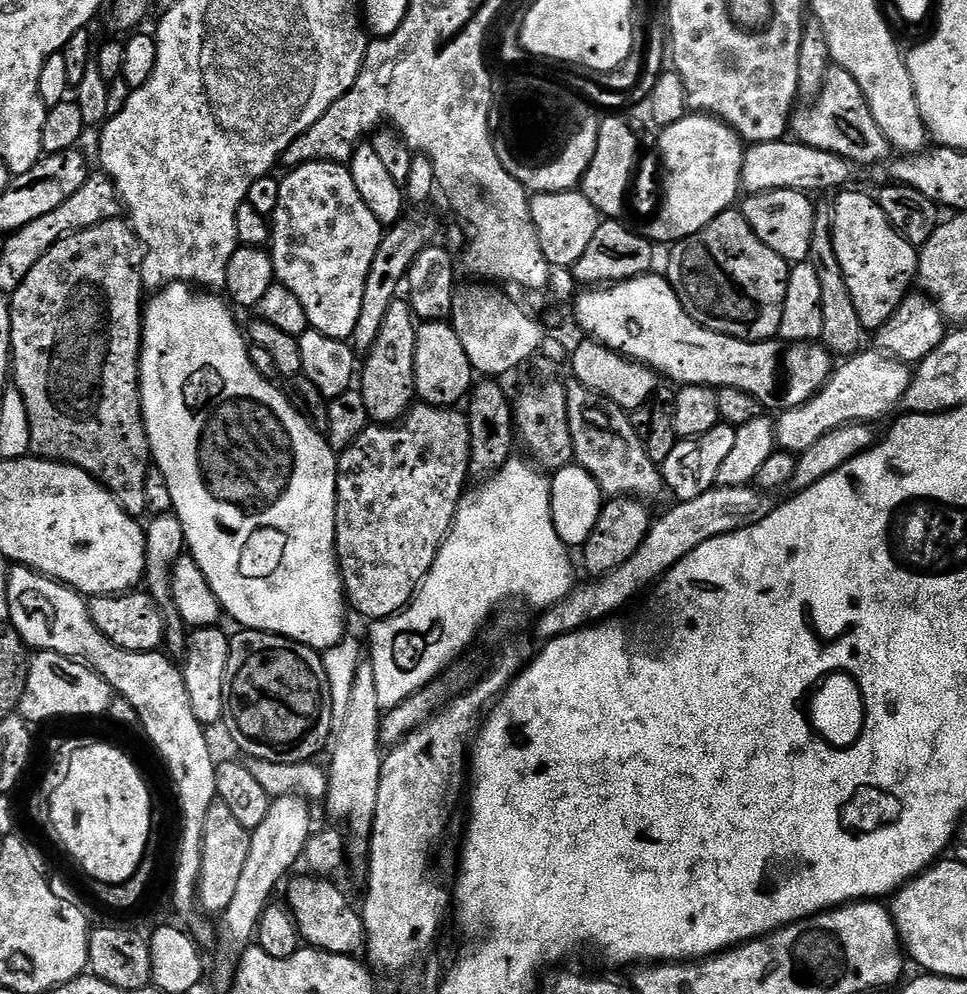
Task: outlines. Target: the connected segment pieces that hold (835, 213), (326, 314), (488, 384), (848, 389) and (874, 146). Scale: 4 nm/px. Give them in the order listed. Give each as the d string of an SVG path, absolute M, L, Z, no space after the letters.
M841 191L835 197L836 209L830 212L834 254L862 328L875 330L886 323L909 295L911 288L908 287L917 279L918 248L892 229L873 197L871 200L864 192L852 191Z
M319 160L313 164L301 164L300 167L291 169L287 175L288 177L280 180L278 206L270 217L270 255L276 280L282 286L286 286L286 290L290 290L290 294L295 294L298 302L302 302L302 310L306 310L306 318L315 331L326 334L335 340L351 341L354 326L358 323L358 314L362 310L362 293L366 290L366 274L370 274L370 262L374 262L374 253L378 251L385 229L378 222L378 218L374 218L374 214L370 214L370 206L366 206L366 202L362 202L362 194L358 194L358 186L354 186L352 172L345 165Z
M480 378L473 383L472 391L466 397L466 415L470 430L470 458L468 459L468 475L473 481L483 482L513 457L512 440L517 439L513 427L513 401L504 393L501 381L496 378Z
M860 350L847 357L841 363L844 365L833 371L823 390L810 398L810 402L779 413L780 420L778 416L775 421L776 443L783 451L793 454L805 452L834 430L845 428L847 424L872 424L888 415L895 406L897 408L910 386L913 369L879 350L871 351Z
M829 67L821 92L811 101L809 108L812 108L809 112L797 111L790 121L791 131L794 136L796 132L795 139L799 143L838 154L851 160L856 166L880 163L883 165L889 159L890 149L886 138L882 130L878 130L878 122L874 122L874 114L870 114L870 106L858 82L854 82L854 78L846 74L846 70Z

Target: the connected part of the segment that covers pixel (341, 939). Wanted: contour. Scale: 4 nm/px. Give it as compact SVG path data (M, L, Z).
M311 874L299 875L293 875L287 881L288 904L286 903L286 908L291 919L296 921L301 941L307 947L343 956L359 953L359 948L361 951L365 947L366 937L364 935L364 918L358 911L357 905L355 908L348 901L347 894L336 885L331 884L333 882L331 879Z

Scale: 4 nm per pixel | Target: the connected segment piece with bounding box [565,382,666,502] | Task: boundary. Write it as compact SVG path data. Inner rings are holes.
M572 382L566 389L566 414L569 415L575 463L586 469L594 482L598 482L601 493L608 498L634 496L645 502L653 502L665 495L661 465L650 462L650 454L642 450L638 434L634 434L631 415L586 386Z

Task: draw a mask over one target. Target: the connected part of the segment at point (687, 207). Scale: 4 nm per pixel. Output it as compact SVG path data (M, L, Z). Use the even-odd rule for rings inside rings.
M689 114L663 129L664 160L668 160L668 208L652 224L653 245L671 246L679 240L698 234L718 214L729 211L742 192L740 175L744 161L745 141L729 124L707 114Z

